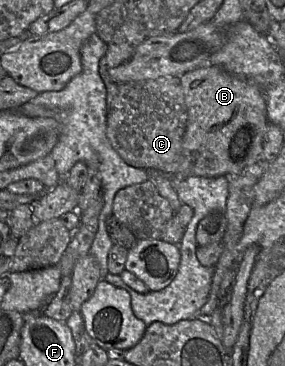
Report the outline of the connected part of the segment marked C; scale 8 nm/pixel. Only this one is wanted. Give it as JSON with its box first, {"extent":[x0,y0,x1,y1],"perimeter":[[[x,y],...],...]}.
{"extent":[106,75,188,174],"perimeter":[[[175,75],[130,81],[118,85],[118,94],[106,115],[106,136],[130,166],[175,174],[182,162],[182,140],[188,119],[183,89]]]}

